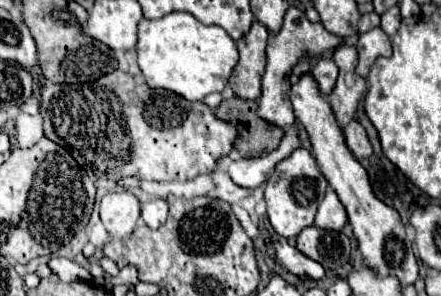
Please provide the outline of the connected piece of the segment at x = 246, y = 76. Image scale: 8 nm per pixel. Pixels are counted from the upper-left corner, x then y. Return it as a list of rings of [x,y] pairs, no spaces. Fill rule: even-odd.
[[[253,22],[249,34],[237,40],[239,62],[229,86],[243,100],[257,100],[261,96],[261,78],[267,66],[267,40],[269,32],[259,22]]]

